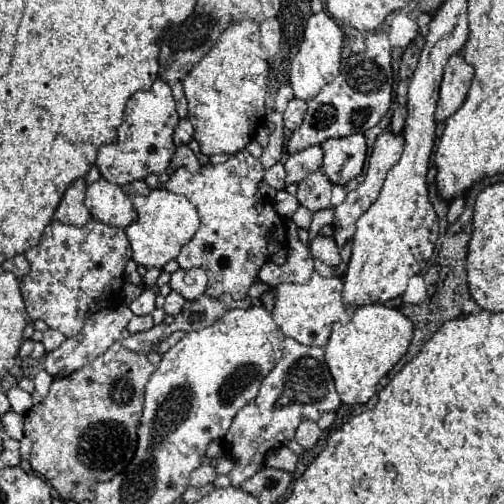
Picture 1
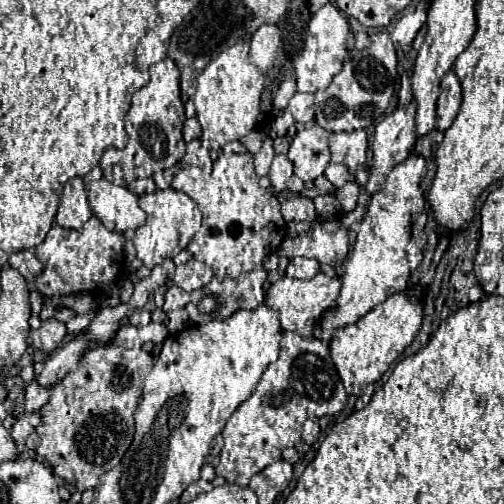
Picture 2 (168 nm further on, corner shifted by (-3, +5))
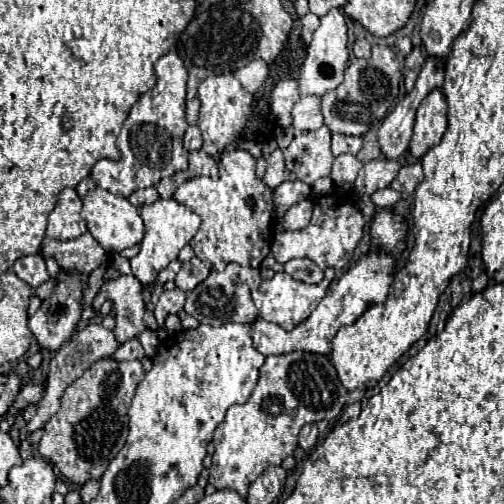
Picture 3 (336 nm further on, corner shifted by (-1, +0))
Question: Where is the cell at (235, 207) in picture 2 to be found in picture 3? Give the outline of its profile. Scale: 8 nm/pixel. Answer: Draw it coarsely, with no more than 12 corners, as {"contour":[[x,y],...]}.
{"contour":[[223,155],[217,181],[175,199],[201,217],[189,245],[209,271],[269,255],[273,201],[255,157]]}

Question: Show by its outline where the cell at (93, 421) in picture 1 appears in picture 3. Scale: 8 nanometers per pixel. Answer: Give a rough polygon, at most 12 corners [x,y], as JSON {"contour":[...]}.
{"contour":[[95,361],[65,389],[41,457],[79,487],[127,441],[145,369]]}

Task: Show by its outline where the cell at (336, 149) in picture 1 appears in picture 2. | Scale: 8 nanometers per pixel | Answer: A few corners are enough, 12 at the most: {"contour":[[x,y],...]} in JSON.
{"contour":[[365,130],[329,134],[331,162],[355,172],[365,162]]}

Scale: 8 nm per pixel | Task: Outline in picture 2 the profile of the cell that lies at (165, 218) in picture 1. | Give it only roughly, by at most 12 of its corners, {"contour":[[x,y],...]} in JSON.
{"contour":[[173,188],[139,196],[133,244],[145,268],[177,256],[201,210]]}

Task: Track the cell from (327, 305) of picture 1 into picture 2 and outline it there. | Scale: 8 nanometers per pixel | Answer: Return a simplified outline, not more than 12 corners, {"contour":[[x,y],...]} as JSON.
{"contour":[[279,278],[265,304],[281,328],[313,338],[315,320],[335,306],[341,282]]}

